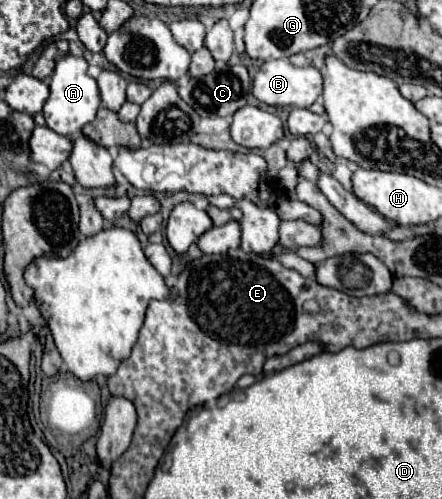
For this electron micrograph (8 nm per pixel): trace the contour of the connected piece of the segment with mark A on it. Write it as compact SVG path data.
M73 53L61 55L55 61L55 71L49 77L49 91L51 93L43 105L43 115L45 115L47 127L59 135L71 137L71 135L79 133L83 125L87 125L95 119L95 113L101 105L97 81L87 73L87 67L89 67L89 63L85 61L85 57L73 55Z

